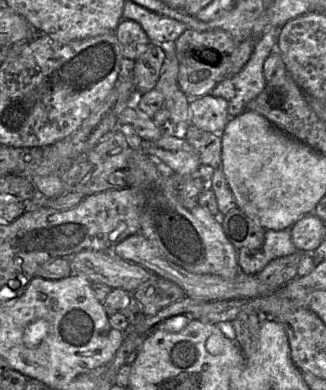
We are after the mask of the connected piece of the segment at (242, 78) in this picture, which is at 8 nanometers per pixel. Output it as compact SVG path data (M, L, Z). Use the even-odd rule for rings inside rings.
M270 27L256 42L246 64L234 76L218 83L208 93L227 101L228 114L236 117L245 111L246 105L265 88L266 80L263 65L275 49L281 29Z

